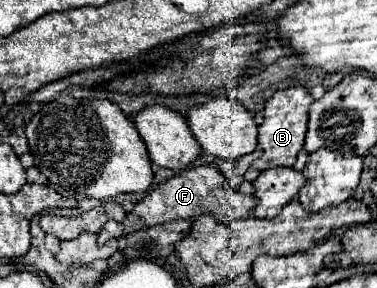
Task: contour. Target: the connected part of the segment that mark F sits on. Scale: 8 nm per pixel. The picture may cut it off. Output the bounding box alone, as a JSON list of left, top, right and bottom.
[98,166,258,246]

